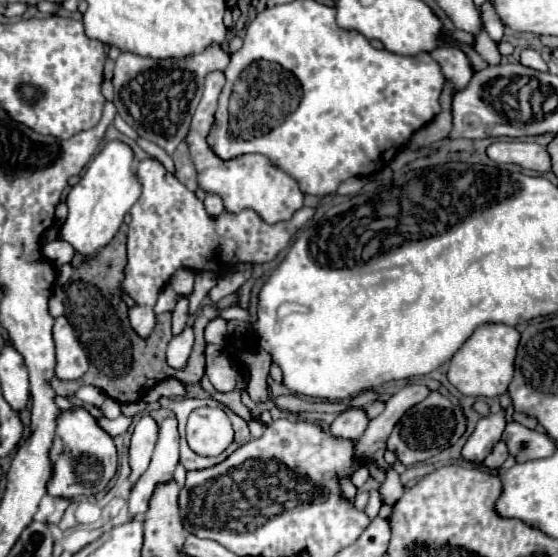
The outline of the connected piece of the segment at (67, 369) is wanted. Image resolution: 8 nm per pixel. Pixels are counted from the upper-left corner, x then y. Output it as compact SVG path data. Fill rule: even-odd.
M58 317L54 323L54 343L56 343L56 377L62 381L80 379L88 371L90 361L66 317Z

